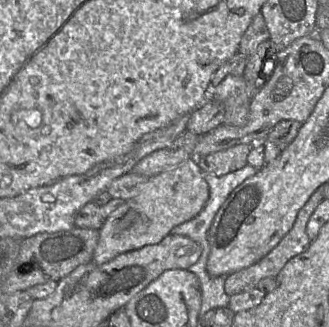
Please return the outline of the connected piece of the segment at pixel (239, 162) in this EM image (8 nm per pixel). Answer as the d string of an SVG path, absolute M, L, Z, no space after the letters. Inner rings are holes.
M238 144L223 151L195 158L202 171L223 176L242 169L247 165L247 157L253 145Z

